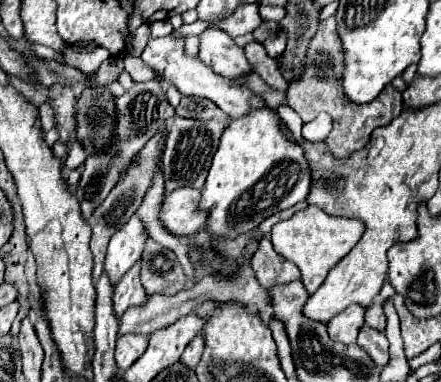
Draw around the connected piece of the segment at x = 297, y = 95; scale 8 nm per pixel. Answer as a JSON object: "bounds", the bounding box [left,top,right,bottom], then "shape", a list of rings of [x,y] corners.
{"bounds":[287,18,403,158],"shape":[[[327,18],[321,22],[321,28],[317,30],[315,38],[309,44],[307,52],[307,66],[297,82],[289,84],[287,100],[289,106],[303,118],[303,122],[311,122],[319,112],[327,112],[333,118],[333,130],[327,136],[327,146],[337,158],[351,156],[355,150],[365,148],[365,144],[371,138],[371,132],[379,126],[387,126],[393,118],[397,118],[403,110],[401,92],[397,88],[385,88],[377,100],[369,104],[353,104],[351,100],[345,100],[341,96],[341,68],[343,68],[343,56],[341,56],[341,42],[337,40],[335,32],[335,18]]]}

